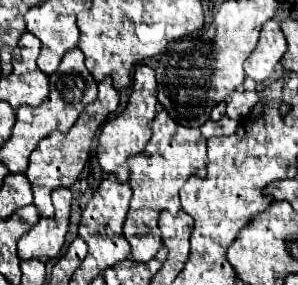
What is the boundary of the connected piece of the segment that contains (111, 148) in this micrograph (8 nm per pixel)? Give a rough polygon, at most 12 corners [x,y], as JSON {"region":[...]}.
{"region":[[150,65],[134,71],[126,109],[104,123],[98,161],[128,181],[128,157],[144,151],[158,89]]}

